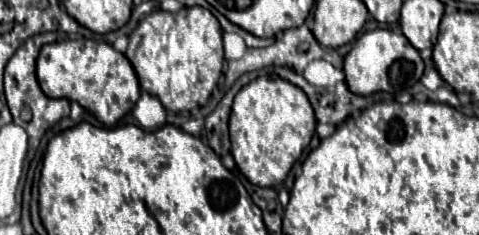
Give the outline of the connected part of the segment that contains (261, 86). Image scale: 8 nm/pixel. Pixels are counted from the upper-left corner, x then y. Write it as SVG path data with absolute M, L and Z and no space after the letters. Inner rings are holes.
M261 76L243 86L235 96L229 120L231 154L239 172L255 186L275 188L283 184L293 162L309 146L313 134L315 116L307 96L303 90L277 76Z

